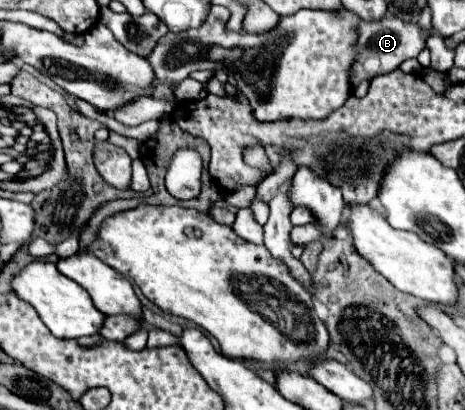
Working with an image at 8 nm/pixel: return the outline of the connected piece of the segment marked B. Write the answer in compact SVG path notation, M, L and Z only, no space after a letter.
M384 16L382 20L374 22L360 22L360 40L358 40L358 62L350 74L352 86L358 86L366 78L374 78L380 74L388 74L396 70L404 60L416 58L426 48L426 38L438 34L434 28L422 30L416 22L404 22L398 16Z

